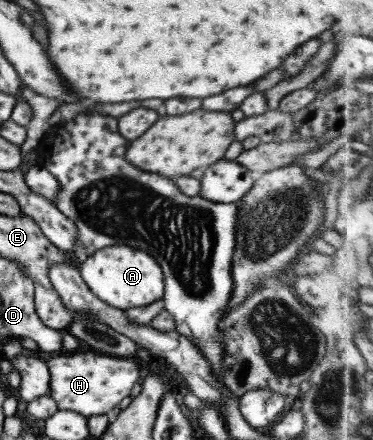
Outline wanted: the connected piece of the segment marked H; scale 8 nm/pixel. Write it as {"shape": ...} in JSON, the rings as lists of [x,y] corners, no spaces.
{"shape":[[[74,354],[50,358],[46,362],[50,370],[49,390],[56,400],[57,411],[71,411],[86,418],[90,416],[110,415],[124,397],[129,396],[132,386],[140,380],[137,364],[127,358],[112,358],[98,354]]]}

